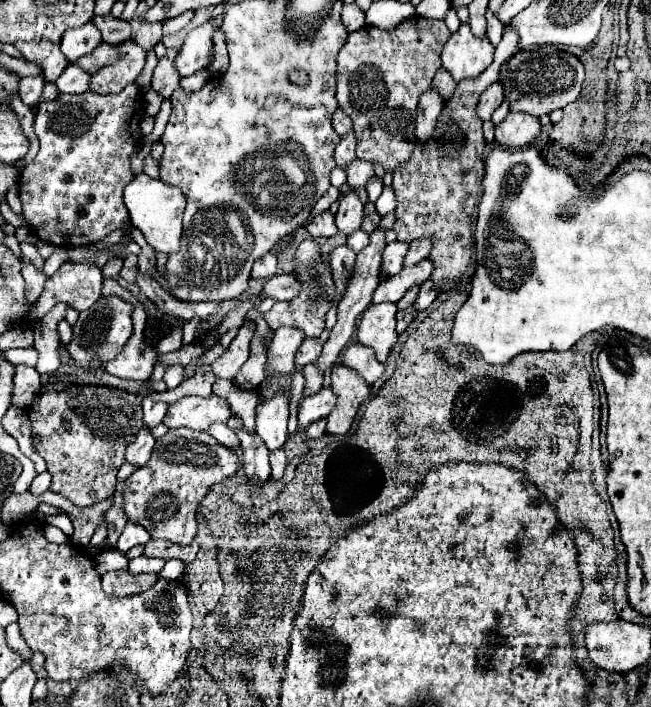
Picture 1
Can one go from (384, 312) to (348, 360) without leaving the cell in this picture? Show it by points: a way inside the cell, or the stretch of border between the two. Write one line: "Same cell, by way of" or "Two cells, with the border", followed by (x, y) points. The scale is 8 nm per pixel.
Two cells, with the border (359, 343), (362, 343), (367, 347), (372, 347), (374, 349), (375, 355), (377, 356), (377, 359), (384, 364)

